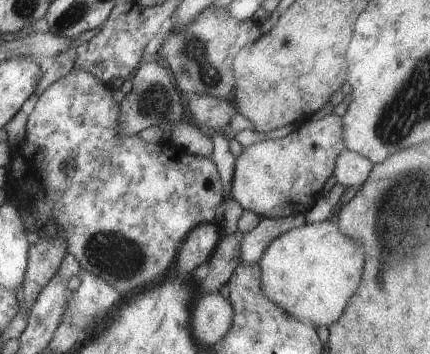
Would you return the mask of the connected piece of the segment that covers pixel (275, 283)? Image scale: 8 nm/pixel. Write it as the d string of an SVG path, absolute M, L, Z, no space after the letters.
M335 219L332 222L315 222L293 228L273 240L258 261L260 269L260 288L262 294L274 303L282 312L293 316L300 322L308 323L315 328L329 327L345 312L351 296L357 292L363 276L363 252L353 238L345 236Z

